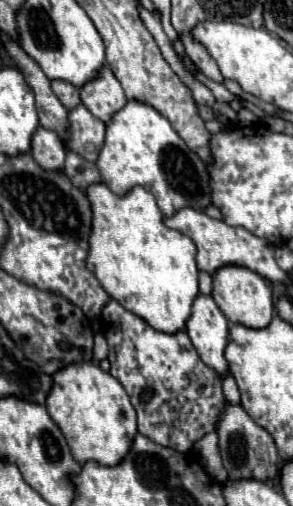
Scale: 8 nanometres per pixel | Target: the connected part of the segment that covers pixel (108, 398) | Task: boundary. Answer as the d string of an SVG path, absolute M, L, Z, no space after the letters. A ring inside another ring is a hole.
M93 361L71 363L53 373L53 385L45 407L65 435L67 445L79 465L85 461L97 461L101 465L119 463L137 433L135 409L123 385Z

